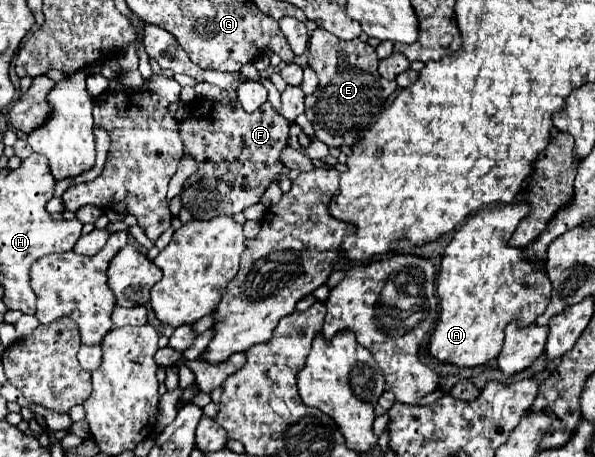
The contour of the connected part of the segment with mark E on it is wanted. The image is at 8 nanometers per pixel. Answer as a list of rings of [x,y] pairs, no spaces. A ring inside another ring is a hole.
[[[322,27],[312,33],[308,65],[316,71],[320,83],[316,93],[306,97],[304,115],[314,125],[316,137],[328,147],[354,145],[360,133],[380,117],[388,97],[398,89],[396,81],[378,75],[378,57],[368,43],[362,43],[360,39],[342,41]]]

